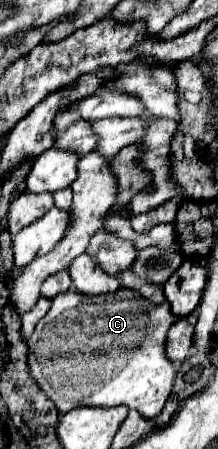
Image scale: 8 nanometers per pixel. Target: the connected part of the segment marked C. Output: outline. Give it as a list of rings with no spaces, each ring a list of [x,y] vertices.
[[[68,290],[68,292],[62,292],[58,294],[54,300],[52,300],[52,308],[50,312],[38,322],[32,338],[28,340],[28,348],[30,348],[30,354],[28,354],[28,364],[30,364],[30,370],[32,374],[36,376],[38,380],[38,386],[48,394],[48,398],[56,404],[58,408],[58,414],[66,414],[68,410],[76,408],[76,406],[96,406],[96,408],[110,408],[110,406],[128,406],[128,408],[136,408],[140,414],[144,414],[144,418],[156,418],[170,392],[172,392],[172,386],[174,386],[174,378],[176,378],[176,366],[166,358],[166,334],[168,334],[168,328],[176,322],[176,316],[172,314],[170,310],[170,302],[162,302],[162,304],[154,304],[142,296],[134,296],[130,298],[128,294],[132,294],[130,290],[118,290],[114,294],[106,294],[106,296],[100,296],[100,298],[90,298],[90,296],[84,296],[84,294],[78,294],[76,290]]]

